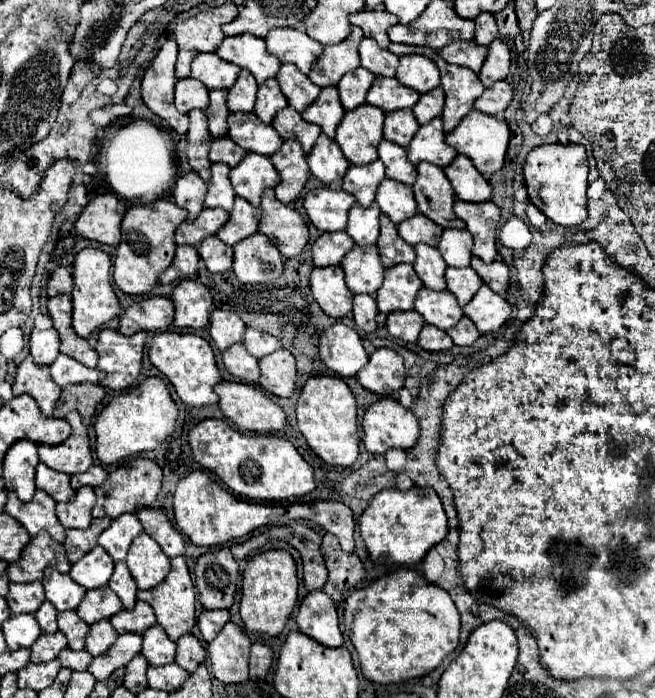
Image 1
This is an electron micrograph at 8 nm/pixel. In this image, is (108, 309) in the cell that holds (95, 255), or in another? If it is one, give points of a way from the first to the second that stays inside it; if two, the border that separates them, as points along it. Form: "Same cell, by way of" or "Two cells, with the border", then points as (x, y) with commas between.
Same cell, by way of (88, 311)

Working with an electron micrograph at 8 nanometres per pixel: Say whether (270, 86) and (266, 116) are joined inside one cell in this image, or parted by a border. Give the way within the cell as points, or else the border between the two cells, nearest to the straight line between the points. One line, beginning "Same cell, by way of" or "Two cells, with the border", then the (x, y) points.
Same cell, by way of (271, 101)

